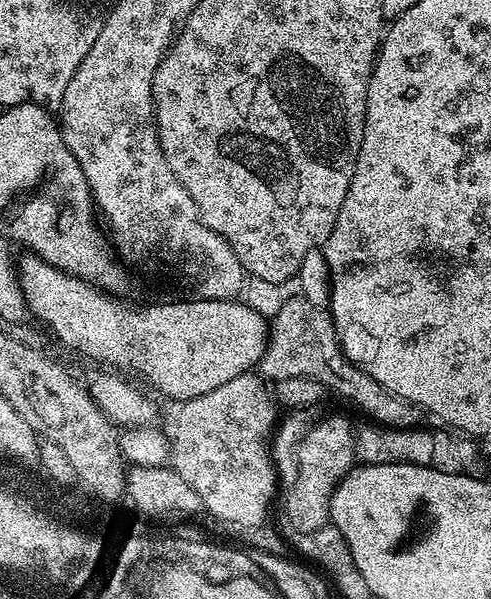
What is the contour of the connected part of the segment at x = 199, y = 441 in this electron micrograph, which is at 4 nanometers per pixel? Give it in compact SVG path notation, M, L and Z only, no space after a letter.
M246 373L235 377L231 381L227 381L227 385L219 385L219 389L211 389L211 393L203 393L203 397L184 400L184 402L180 404L180 407L181 412L177 415L177 432L171 435L171 466L173 470L181 474L183 481L187 481L187 485L191 485L191 489L195 489L195 493L199 493L202 508L204 508L206 512L209 510L222 524L227 525L231 519L264 524L266 520L270 518L268 517L269 506L272 505L273 499L275 503L275 496L279 491L277 473L273 466L273 457L271 454L271 440L275 434L275 428L279 423L279 414L277 415L277 411L279 412L279 404L277 400L273 398L266 380L262 379L260 374Z

